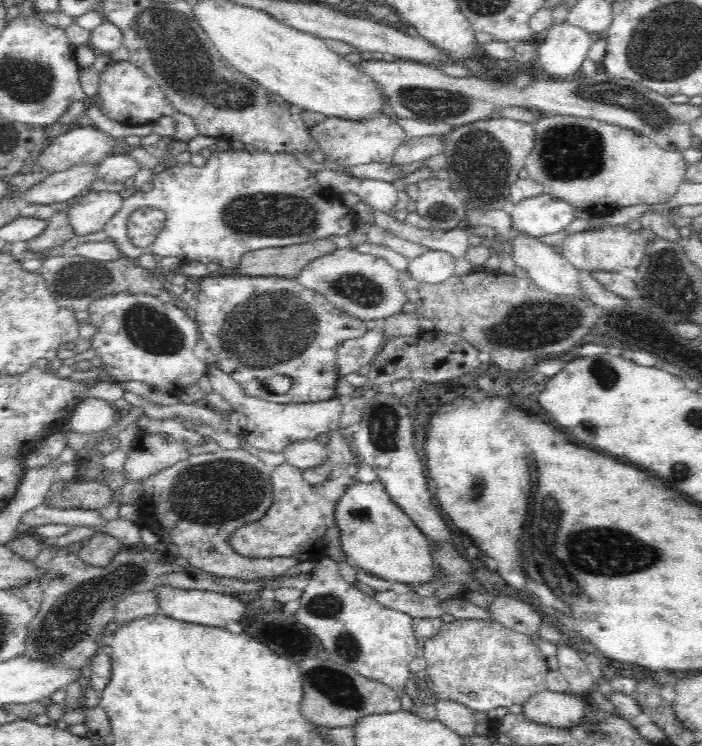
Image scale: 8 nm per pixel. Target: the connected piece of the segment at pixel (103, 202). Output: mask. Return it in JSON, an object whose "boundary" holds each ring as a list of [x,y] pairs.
{"boundary":[[[85,191],[76,204],[65,208],[74,235],[84,236],[103,231],[104,225],[121,210],[124,200],[116,191]]]}

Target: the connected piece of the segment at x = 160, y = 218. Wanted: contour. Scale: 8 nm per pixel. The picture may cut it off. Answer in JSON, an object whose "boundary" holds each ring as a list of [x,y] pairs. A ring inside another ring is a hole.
{"boundary":[[[154,208],[138,210],[127,222],[127,236],[137,248],[145,248],[155,242],[166,226],[166,215]]]}

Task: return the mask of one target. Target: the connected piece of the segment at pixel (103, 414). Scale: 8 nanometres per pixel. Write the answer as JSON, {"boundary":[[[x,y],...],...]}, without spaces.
{"boundary":[[[88,397],[76,406],[67,422],[71,431],[88,434],[88,432],[105,430],[113,421],[117,421],[119,414],[120,406],[102,399]]]}

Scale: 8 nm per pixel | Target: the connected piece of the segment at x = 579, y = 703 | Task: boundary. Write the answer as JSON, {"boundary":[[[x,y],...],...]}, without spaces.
{"boundary":[[[550,692],[536,694],[523,705],[526,718],[540,726],[556,730],[572,730],[582,726],[588,709],[588,703],[573,694]]]}

